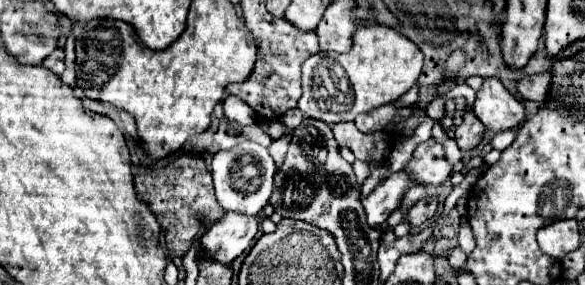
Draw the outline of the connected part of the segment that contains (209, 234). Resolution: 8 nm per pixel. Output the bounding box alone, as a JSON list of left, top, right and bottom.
[197,213,265,265]

